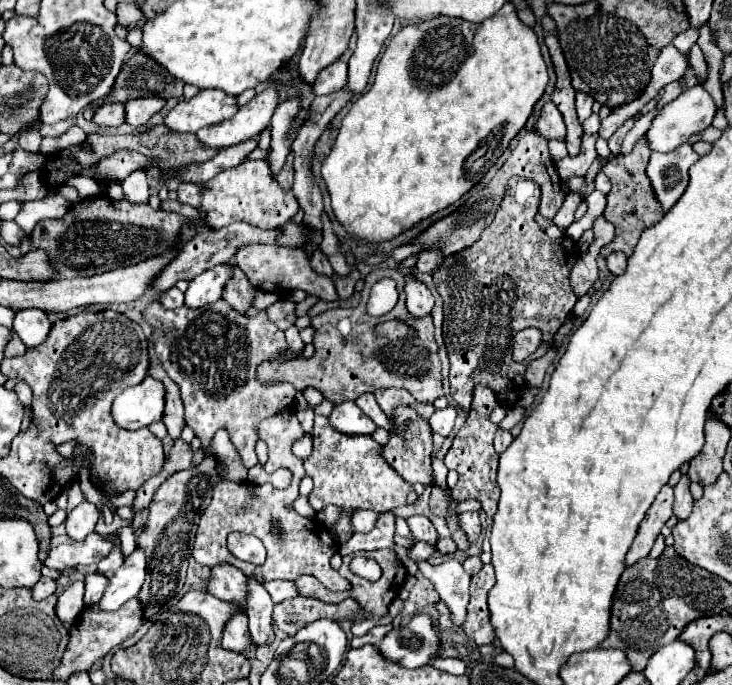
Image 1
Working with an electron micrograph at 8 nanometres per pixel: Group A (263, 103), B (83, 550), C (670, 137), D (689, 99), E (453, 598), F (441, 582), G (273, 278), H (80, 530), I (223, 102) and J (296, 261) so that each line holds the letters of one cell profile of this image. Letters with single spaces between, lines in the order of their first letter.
A
B
C D
E F
G J
H
I

